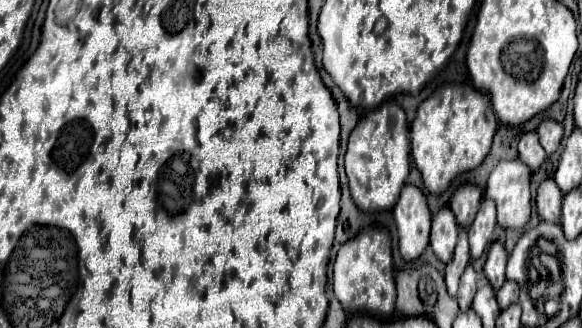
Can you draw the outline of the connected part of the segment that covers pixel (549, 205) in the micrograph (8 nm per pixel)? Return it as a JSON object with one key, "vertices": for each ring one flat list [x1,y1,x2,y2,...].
{"vertices":[[544,179,536,193,536,209,540,219,548,223,560,223,560,203,562,191,554,183,554,179]]}

